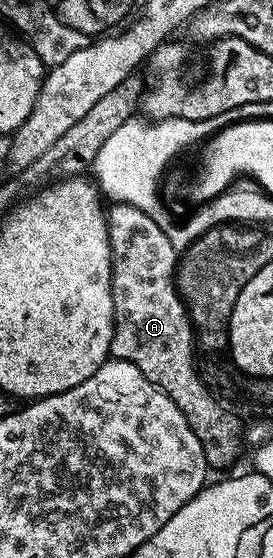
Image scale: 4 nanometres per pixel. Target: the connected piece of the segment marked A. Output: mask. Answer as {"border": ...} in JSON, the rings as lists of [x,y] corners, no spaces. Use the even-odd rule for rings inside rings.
{"border":[[[119,203],[107,206],[108,238],[112,248],[112,303],[114,307],[114,331],[112,332],[111,356],[118,361],[134,363],[150,383],[154,383],[167,397],[174,399],[178,411],[186,417],[186,423],[198,435],[202,443],[202,451],[206,455],[209,466],[213,470],[224,469],[236,461],[242,445],[242,425],[240,421],[227,409],[220,405],[216,397],[211,397],[209,386],[205,385],[197,373],[197,362],[192,361],[192,347],[194,348],[194,330],[192,321],[188,317],[188,310],[176,291],[176,262],[178,249],[166,239],[162,227],[146,215],[146,211],[138,211],[138,207],[130,207]]]}

